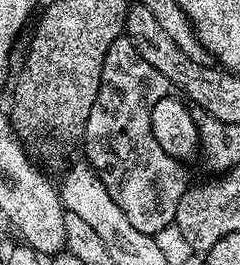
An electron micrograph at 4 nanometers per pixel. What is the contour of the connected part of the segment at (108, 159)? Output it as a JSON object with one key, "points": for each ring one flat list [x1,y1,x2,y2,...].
{"points":[[117,38,108,48,108,56,104,56,96,104,92,104,92,116,86,121,85,161,98,174,104,188,108,188,108,196,120,204,120,212,145,234,155,235,160,228,172,225,174,207,188,189,186,170,182,167,185,165,168,156,150,131,150,113,156,100,171,90,170,82,136,52,129,38]]}

